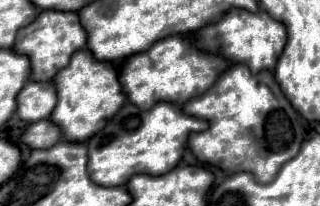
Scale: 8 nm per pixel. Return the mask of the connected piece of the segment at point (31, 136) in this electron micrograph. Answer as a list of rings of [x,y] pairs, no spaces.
[[[43,119],[43,121],[31,123],[31,125],[23,131],[21,141],[23,141],[25,145],[29,145],[31,149],[49,149],[49,147],[53,147],[57,141],[61,141],[61,131],[59,131],[49,119]]]

